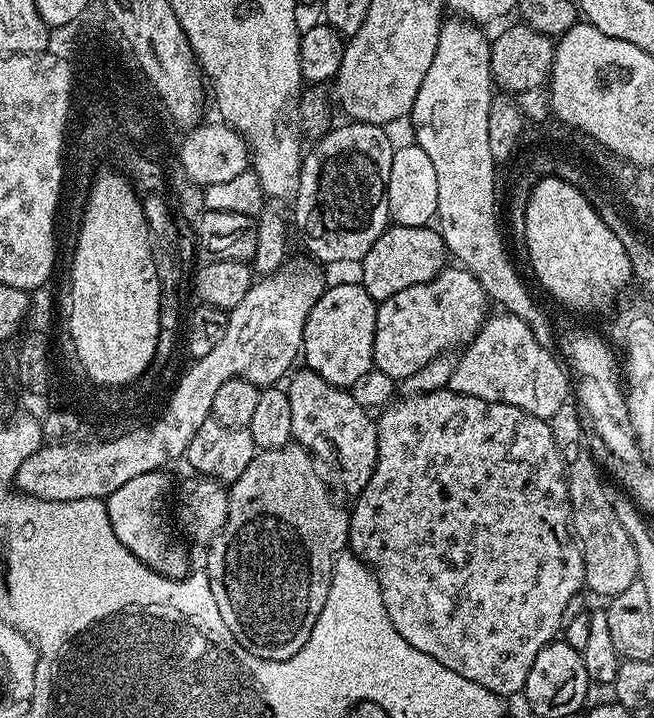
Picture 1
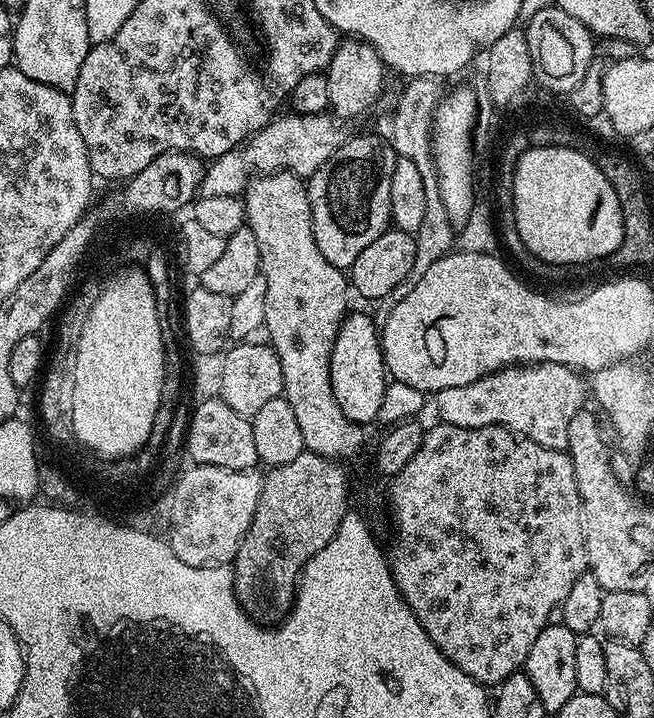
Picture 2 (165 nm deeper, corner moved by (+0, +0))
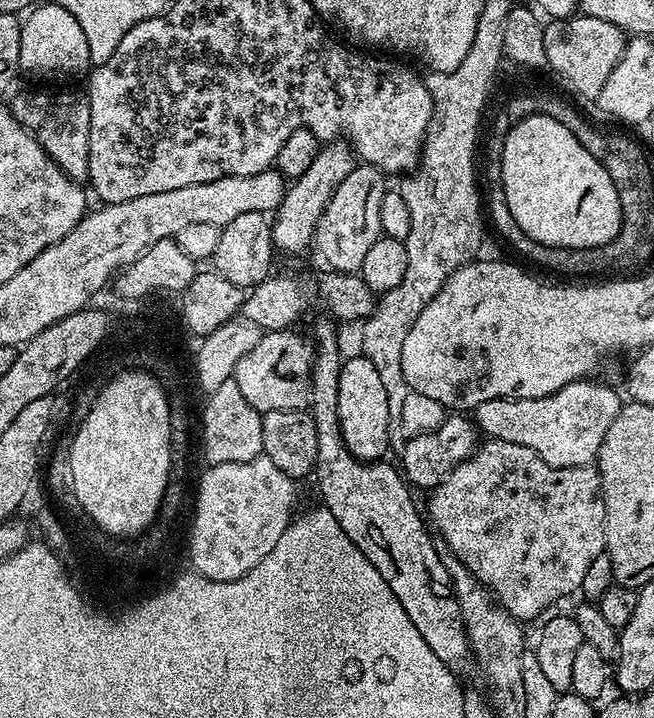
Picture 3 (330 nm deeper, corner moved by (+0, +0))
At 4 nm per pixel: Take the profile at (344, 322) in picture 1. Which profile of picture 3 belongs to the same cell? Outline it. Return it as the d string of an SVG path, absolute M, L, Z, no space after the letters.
M356 354L343 361L338 378L338 422L345 446L358 459L365 462L376 462L388 448L388 427L393 427L390 418L390 402L386 390L378 375L374 362L363 354Z

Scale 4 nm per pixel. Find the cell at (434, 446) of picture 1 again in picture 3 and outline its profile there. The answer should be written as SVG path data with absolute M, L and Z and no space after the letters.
M485 439L467 460L462 461L458 466L454 466L454 470L450 470L448 477L436 488L431 489L429 496L432 497L428 500L426 516L434 529L435 535L439 537L442 544L442 539L444 539L445 545L443 544L443 547L445 549L448 547L447 551L451 555L458 557L468 567L472 577L480 585L487 588L492 593L496 603L505 608L512 616L512 619L517 622L525 622L524 620L535 621L536 616L542 614L542 610L559 605L558 602L563 596L568 596L571 592L573 594L579 593L582 586L582 577L586 575L590 562L594 562L594 558L598 558L605 551L604 497L600 495L599 471L592 466L582 468L550 466L542 458L538 458L538 454L534 450L530 450L526 446L518 446L518 442Z

